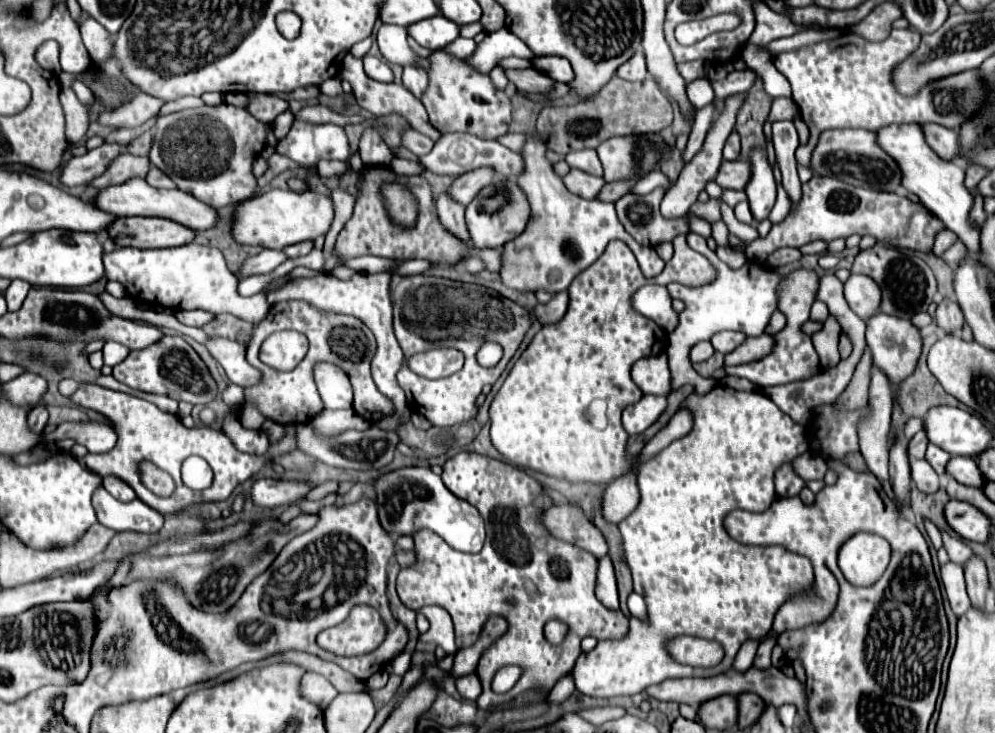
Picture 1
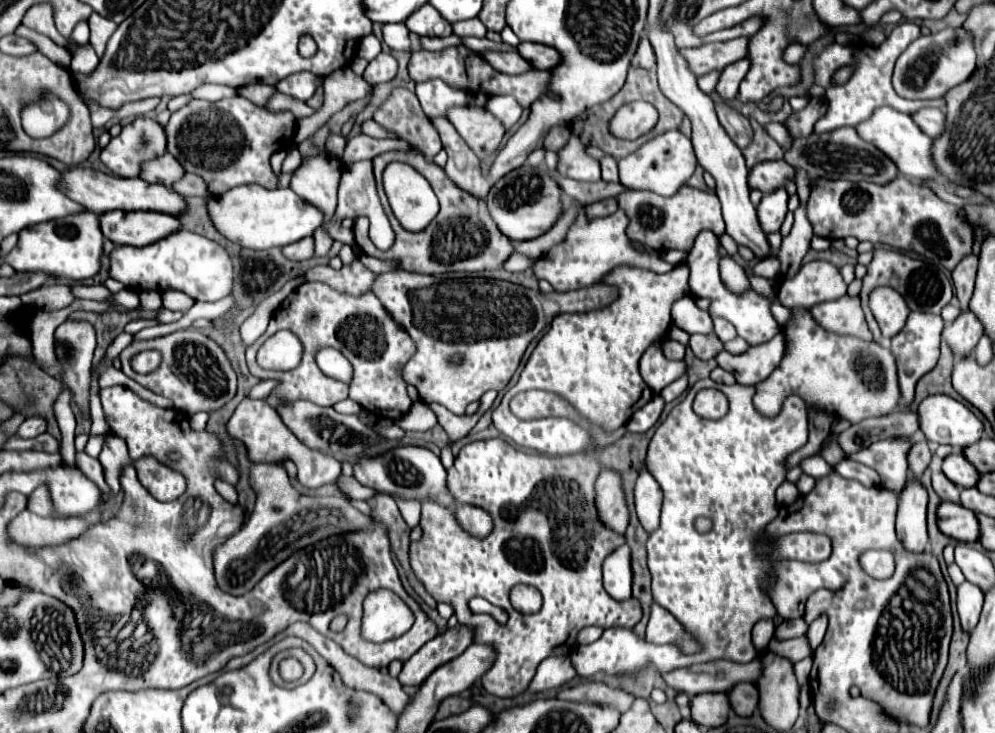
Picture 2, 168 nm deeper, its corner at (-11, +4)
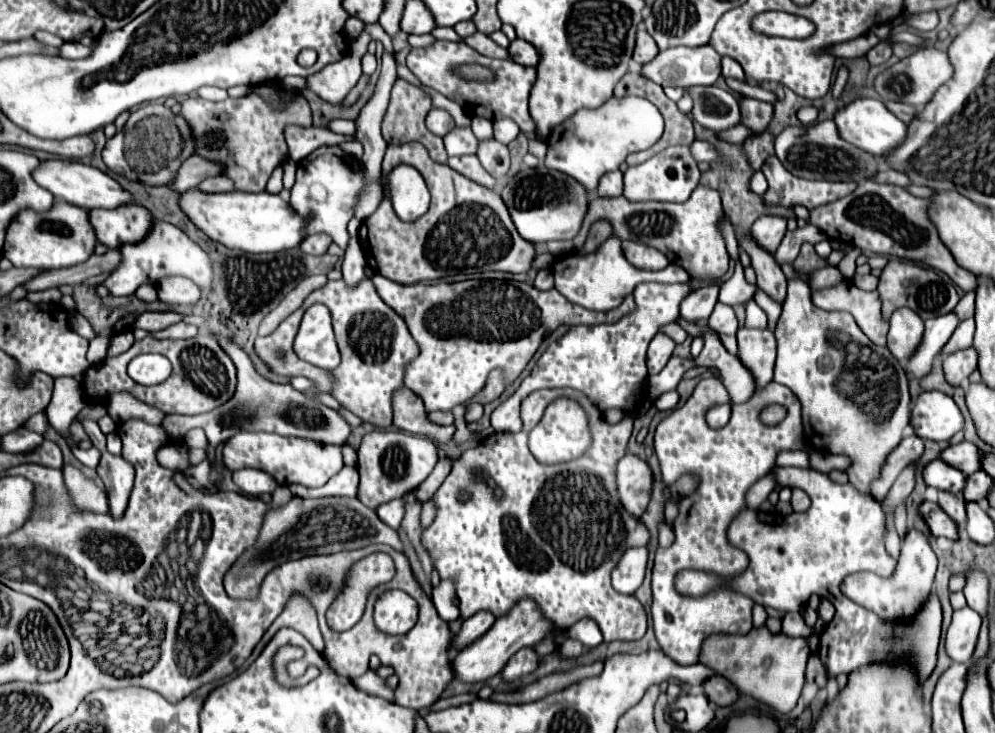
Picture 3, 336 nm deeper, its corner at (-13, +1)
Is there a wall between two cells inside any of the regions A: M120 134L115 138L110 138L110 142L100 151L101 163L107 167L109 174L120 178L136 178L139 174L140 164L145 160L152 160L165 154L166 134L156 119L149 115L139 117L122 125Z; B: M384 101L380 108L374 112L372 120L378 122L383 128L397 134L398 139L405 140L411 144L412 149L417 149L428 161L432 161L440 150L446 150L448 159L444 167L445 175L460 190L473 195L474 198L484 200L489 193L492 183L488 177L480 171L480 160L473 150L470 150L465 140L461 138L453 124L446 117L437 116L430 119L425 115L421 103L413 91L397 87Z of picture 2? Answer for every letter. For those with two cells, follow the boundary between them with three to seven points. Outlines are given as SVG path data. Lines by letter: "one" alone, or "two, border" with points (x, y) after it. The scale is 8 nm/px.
A: one
B: two, border (431, 119), (431, 125), (436, 130), (443, 148)

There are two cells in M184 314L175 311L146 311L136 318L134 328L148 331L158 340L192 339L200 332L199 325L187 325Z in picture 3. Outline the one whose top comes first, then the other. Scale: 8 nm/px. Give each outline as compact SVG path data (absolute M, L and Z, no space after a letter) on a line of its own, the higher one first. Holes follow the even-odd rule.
M146 311L141 313L136 318L134 328L148 331L148 334L153 334L155 331L161 331L170 325L185 321L184 314L175 311Z
M187 320L170 325L161 331L155 331L150 337L158 340L185 340L192 339L200 332L199 325L187 325Z

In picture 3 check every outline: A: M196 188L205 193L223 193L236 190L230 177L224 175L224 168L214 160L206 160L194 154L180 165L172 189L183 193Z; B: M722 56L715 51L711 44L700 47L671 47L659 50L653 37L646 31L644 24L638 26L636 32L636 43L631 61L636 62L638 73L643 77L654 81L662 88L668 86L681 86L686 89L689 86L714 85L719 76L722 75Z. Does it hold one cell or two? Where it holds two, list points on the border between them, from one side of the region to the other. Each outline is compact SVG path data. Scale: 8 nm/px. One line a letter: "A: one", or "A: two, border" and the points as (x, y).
A: two, border (223, 174), (205, 178), (196, 188)
B: two, border (660, 52), (657, 52), (645, 63), (637, 65)

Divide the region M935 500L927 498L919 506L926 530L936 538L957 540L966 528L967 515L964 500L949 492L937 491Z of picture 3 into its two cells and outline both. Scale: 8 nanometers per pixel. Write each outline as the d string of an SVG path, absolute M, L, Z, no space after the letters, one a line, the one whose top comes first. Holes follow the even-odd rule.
M937 491L935 501L939 507L945 511L946 515L955 522L959 533L963 533L966 528L967 515L964 500L960 500L956 495L949 492Z
M927 498L926 501L921 503L918 510L925 520L926 530L931 535L948 542L951 539L958 539L959 532L957 525L946 515L945 511L939 507L939 504L935 500L932 499L931 501L931 498Z

